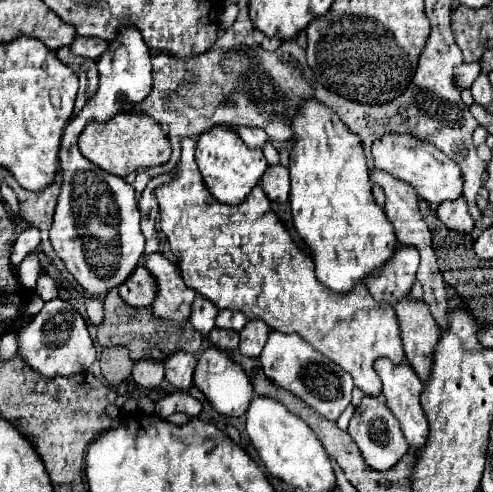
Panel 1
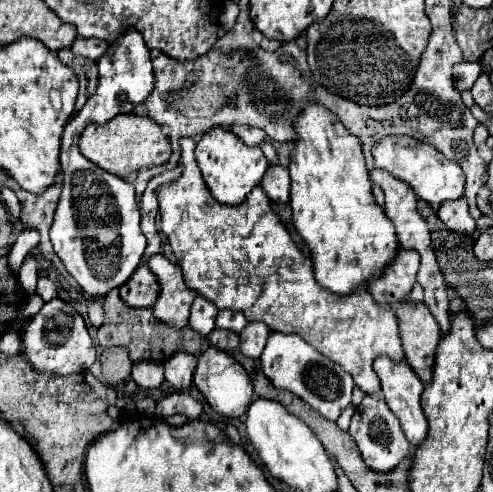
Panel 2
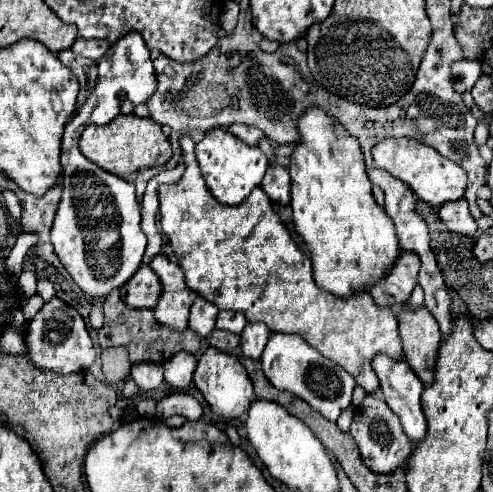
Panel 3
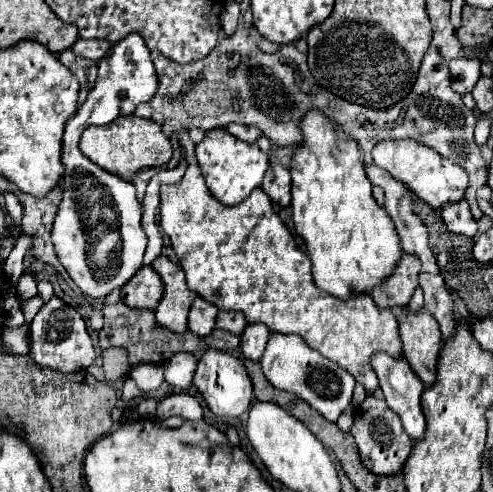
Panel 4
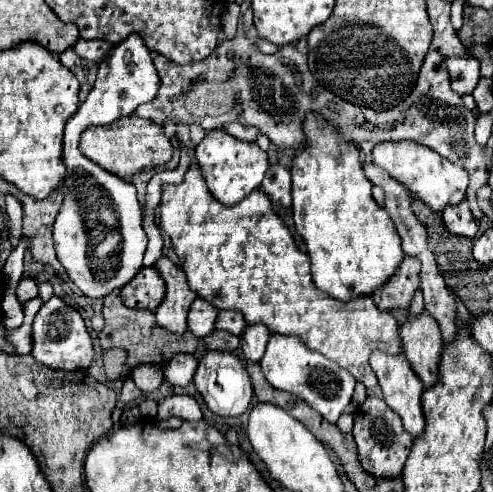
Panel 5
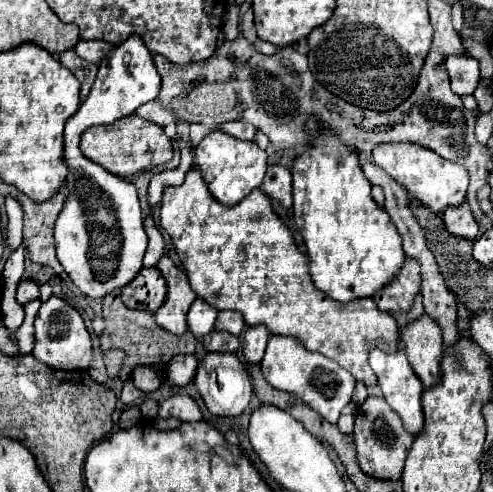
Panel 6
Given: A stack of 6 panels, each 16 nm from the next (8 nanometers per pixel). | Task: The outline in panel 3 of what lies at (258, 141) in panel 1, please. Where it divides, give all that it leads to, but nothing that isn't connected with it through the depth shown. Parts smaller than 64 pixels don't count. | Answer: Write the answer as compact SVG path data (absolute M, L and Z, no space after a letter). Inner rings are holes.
M230 124L228 126L228 132L232 132L236 138L244 140L246 144L258 144L258 140L264 138L264 134L258 128L244 126L244 124Z

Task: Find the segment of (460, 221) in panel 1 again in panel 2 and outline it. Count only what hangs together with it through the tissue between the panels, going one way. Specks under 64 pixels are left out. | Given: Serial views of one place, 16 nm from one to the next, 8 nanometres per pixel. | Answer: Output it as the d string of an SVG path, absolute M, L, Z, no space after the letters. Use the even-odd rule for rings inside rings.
M464 198L454 202L444 202L438 210L438 216L448 228L452 228L452 232L466 234L466 236L472 236L476 232L476 222L470 216L468 204Z

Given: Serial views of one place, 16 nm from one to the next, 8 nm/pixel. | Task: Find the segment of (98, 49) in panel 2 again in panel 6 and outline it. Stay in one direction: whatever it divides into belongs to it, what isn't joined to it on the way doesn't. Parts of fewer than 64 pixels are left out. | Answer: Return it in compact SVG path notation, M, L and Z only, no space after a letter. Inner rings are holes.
M80 40L74 48L74 52L88 60L88 62L94 62L94 64L100 64L100 60L104 60L110 52L112 52L112 44L104 42L104 40Z

